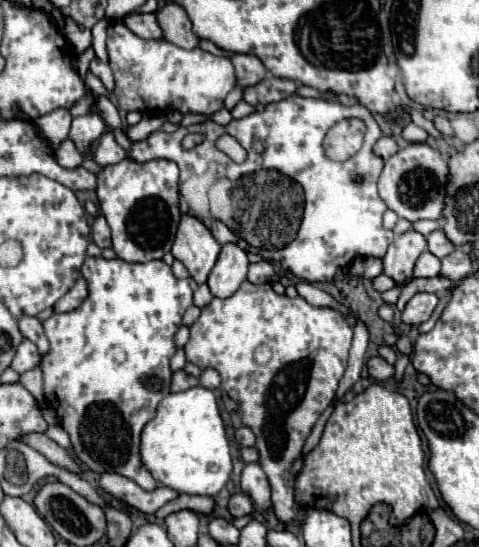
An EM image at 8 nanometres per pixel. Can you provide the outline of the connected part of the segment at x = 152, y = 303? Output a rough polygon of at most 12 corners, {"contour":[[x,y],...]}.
{"contour":[[86,258],[44,322],[46,400],[80,462],[144,490],[190,280]]}

